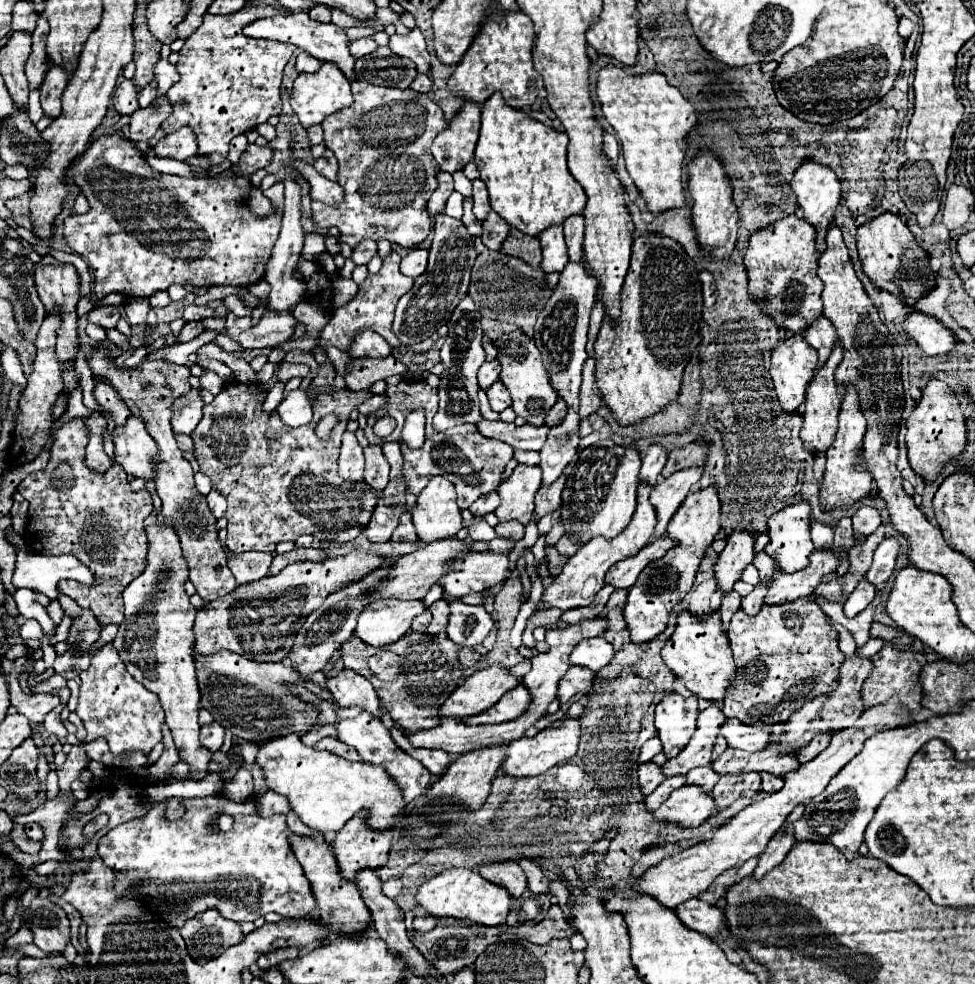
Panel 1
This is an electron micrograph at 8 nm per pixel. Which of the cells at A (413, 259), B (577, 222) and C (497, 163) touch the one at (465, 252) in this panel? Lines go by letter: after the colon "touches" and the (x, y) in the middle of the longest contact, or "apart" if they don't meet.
A: touches (426, 266)
B: apart
C: apart

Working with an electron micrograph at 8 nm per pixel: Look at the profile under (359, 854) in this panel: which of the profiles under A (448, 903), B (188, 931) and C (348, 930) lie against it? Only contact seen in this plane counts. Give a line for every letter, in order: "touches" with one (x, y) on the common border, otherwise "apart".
A: apart
B: apart
C: touches (337, 867)

